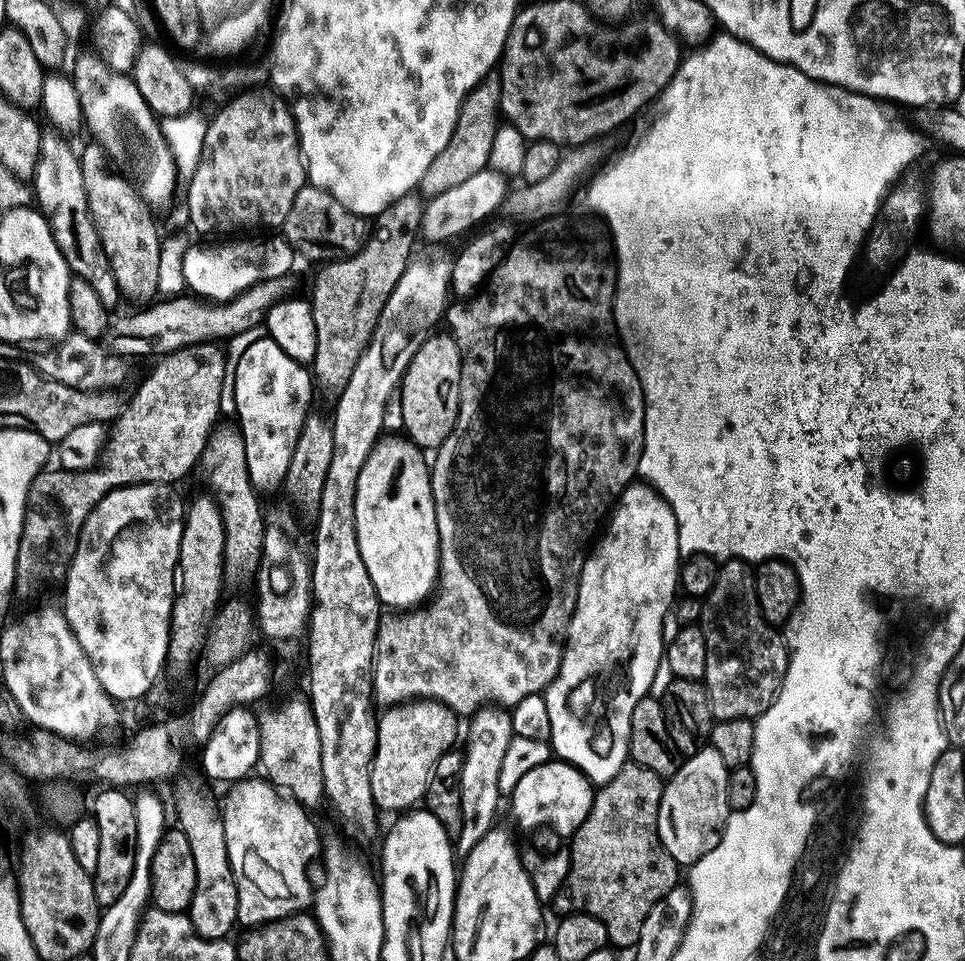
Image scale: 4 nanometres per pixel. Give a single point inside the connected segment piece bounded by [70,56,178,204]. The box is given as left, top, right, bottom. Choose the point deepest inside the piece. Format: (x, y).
(110, 102)

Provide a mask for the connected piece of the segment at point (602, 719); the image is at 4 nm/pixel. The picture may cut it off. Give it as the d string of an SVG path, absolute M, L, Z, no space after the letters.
M647 482L636 483L629 483L628 487L616 497L610 511L607 513L606 523L599 533L598 542L593 543L590 551L585 555L584 565L580 571L580 585L576 591L576 609L568 623L566 639L563 641L562 651L553 678L542 693L546 706L550 710L551 751L559 759L565 760L568 764L573 764L581 774L588 777L588 780L594 786L610 782L610 778L624 764L629 763L628 739L630 738L630 718L632 717L634 706L638 706L641 698L651 693L654 674L658 670L660 663L665 659L664 617L669 615L670 609L673 607L674 599L672 600L672 595L678 592L680 583L682 553L680 543L678 542L678 524L674 518L674 510L651 484Z

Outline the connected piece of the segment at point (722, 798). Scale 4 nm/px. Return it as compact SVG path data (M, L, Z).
M710 746L700 747L688 754L693 756L685 760L683 757L676 765L676 773L667 777L662 802L658 806L658 834L662 838L662 846L666 846L670 858L674 858L680 866L698 862L702 854L718 843L720 832L730 815L726 794L728 764L718 750Z

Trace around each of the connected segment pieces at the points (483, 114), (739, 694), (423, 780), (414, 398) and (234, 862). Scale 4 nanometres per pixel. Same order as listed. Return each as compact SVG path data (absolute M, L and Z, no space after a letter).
M492 78L481 80L466 94L458 110L458 122L454 126L454 134L450 134L450 142L446 142L442 154L438 154L438 158L434 158L430 166L426 166L426 174L420 179L418 192L421 197L431 198L442 194L442 190L450 190L450 186L459 186L460 183L466 182L466 178L474 178L474 174L488 167L490 142L494 142L494 134L498 127L499 100L500 86Z
M731 558L719 565L716 581L702 600L698 621L706 638L706 670L702 681L716 720L761 716L784 681L788 645L762 614L756 597L756 573L749 561Z
M416 698L383 709L377 719L377 748L369 770L373 802L381 813L400 814L419 805L438 758L456 740L457 713L431 698Z
M444 332L437 336L425 335L415 345L398 385L400 420L405 428L403 431L417 446L438 446L446 442L460 413L460 348L456 345L455 336Z
M257 776L237 779L225 794L224 804L222 800L226 854L238 886L236 919L241 925L248 924L244 926L283 920L285 909L272 908L279 900L311 897L314 888L311 883L308 885L308 863L318 852L316 828L304 813L307 812L305 805L291 795L283 796L273 781Z

